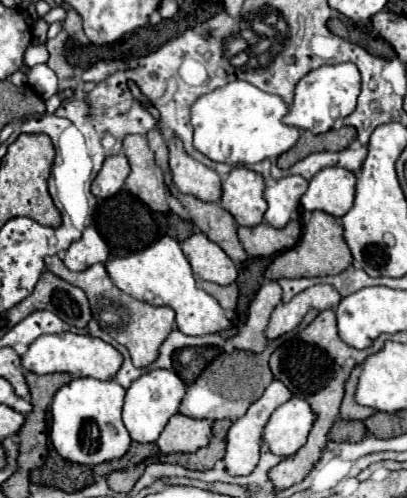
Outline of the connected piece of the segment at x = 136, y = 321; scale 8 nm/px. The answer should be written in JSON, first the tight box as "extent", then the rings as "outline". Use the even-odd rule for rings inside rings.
{"extent":[45,255,175,369],"outline":[[[53,255],[53,257],[45,257],[45,265],[57,277],[61,277],[61,279],[69,281],[71,285],[77,285],[79,289],[85,291],[85,295],[89,297],[89,307],[91,307],[93,319],[99,323],[99,327],[105,333],[109,333],[115,341],[119,341],[121,345],[125,345],[129,349],[129,355],[131,355],[135,367],[143,369],[157,359],[161,341],[165,341],[165,337],[175,327],[175,311],[171,307],[153,307],[153,305],[147,305],[147,303],[137,301],[131,295],[123,293],[109,279],[103,263],[95,263],[89,269],[75,273],[75,271],[69,271],[57,255]]]}

